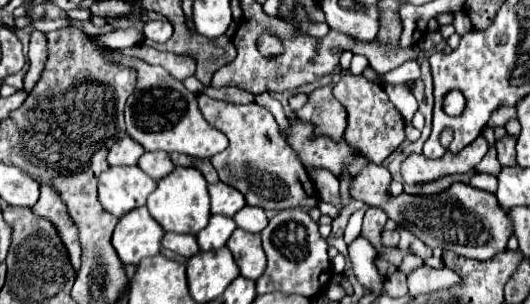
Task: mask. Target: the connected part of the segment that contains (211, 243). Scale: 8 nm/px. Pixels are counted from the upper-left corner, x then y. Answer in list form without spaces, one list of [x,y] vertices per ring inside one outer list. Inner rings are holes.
[[[212,215],[208,227],[202,229],[202,231],[196,235],[200,249],[212,251],[212,249],[224,247],[234,229],[236,229],[234,219],[230,219],[230,217],[226,217],[226,215]]]

